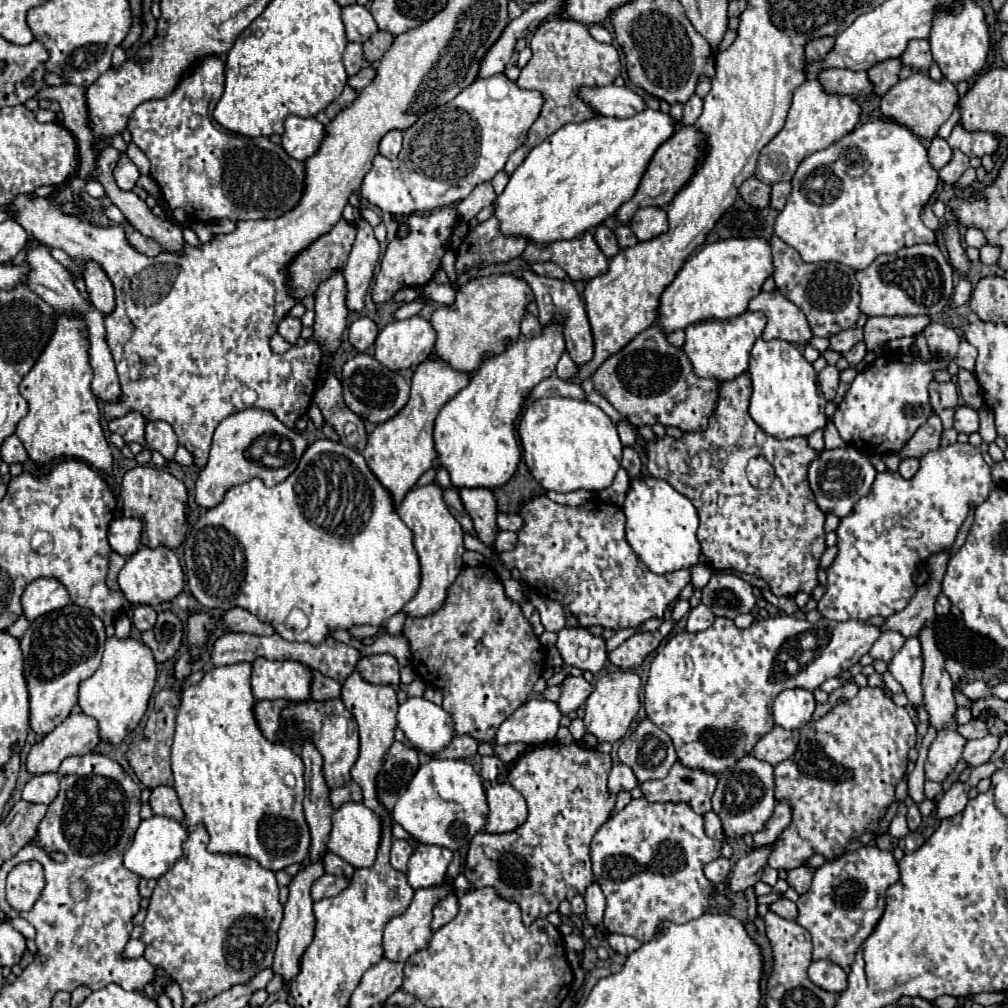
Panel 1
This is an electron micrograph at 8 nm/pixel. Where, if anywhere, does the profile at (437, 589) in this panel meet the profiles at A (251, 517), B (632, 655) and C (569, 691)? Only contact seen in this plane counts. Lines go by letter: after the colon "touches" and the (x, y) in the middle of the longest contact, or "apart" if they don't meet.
A: touches (414, 551)
B: apart
C: apart

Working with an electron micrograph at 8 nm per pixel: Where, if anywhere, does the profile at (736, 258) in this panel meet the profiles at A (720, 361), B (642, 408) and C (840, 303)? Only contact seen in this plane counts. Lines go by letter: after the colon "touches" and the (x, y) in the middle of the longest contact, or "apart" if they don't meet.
A: touches (716, 318)
B: touches (660, 330)
C: touches (771, 256)

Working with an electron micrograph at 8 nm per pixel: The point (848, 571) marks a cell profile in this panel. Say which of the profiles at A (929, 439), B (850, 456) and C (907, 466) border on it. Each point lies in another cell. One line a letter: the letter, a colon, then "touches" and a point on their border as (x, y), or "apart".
A: touches (930, 451)
B: touches (862, 496)
C: touches (913, 475)

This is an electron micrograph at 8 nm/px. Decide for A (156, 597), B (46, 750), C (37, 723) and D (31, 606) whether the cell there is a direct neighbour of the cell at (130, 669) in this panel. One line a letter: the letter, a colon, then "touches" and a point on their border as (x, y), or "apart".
A: apart
B: touches (97, 724)
C: touches (93, 673)
D: apart

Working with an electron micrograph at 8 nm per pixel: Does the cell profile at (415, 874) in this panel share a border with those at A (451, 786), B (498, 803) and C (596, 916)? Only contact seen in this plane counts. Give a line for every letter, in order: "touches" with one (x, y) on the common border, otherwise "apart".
A: touches (434, 844)
B: apart
C: apart

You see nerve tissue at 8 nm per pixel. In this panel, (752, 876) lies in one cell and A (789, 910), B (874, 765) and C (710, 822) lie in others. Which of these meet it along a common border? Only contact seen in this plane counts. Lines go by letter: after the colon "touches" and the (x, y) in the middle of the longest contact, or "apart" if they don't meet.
A: apart
B: touches (770, 854)
C: apart

